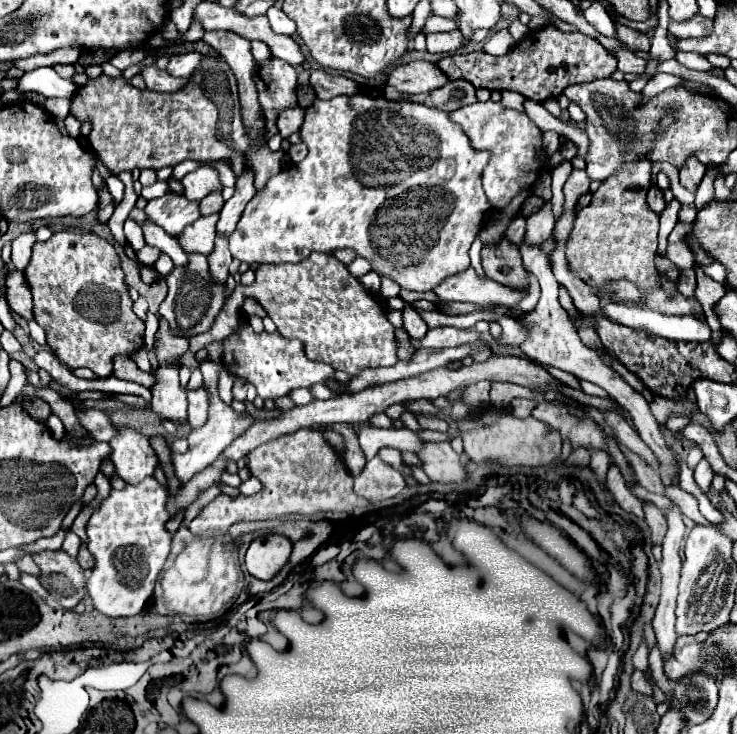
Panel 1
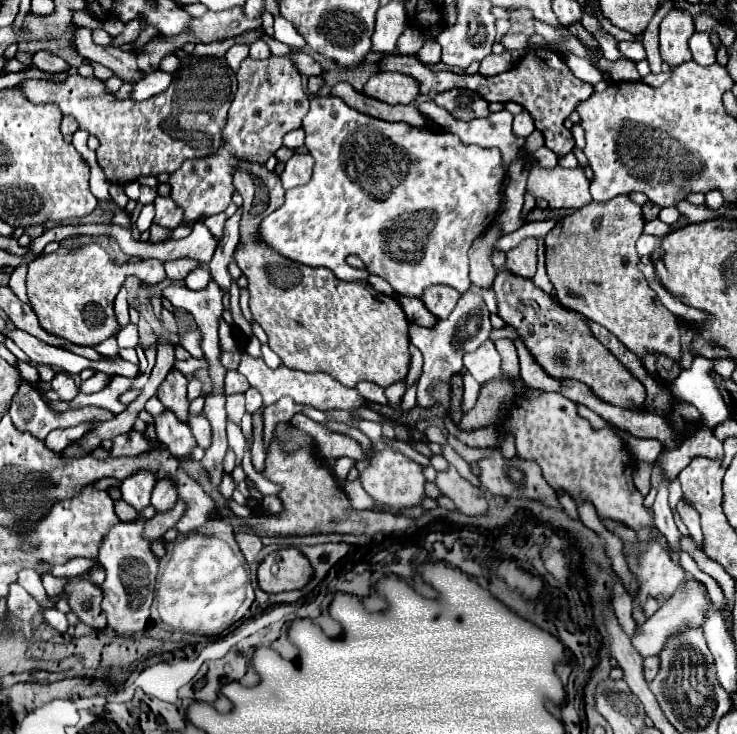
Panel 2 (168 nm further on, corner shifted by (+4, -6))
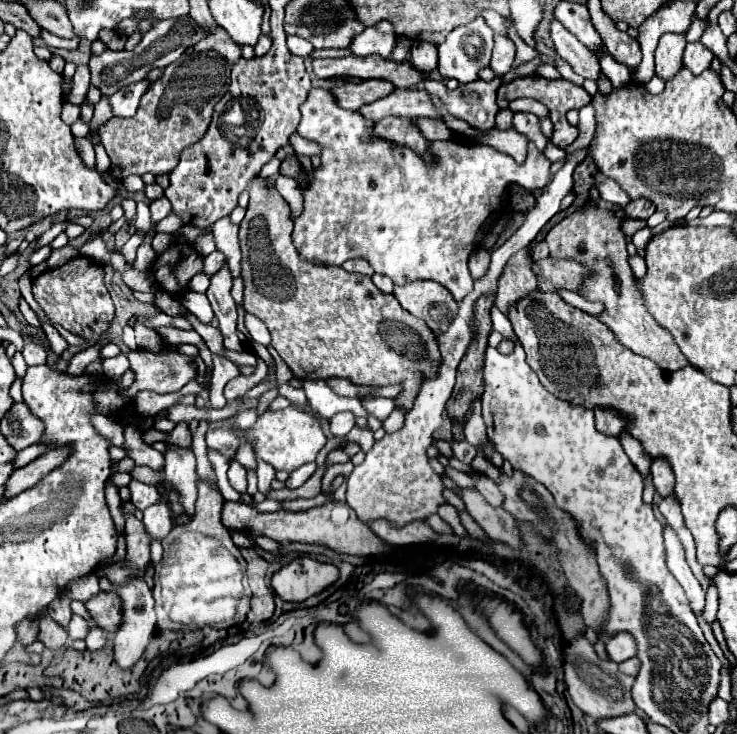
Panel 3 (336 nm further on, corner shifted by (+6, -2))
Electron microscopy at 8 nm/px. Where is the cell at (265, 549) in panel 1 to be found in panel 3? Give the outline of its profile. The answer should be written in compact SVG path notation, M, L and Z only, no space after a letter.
M296 557L278 569L270 585L284 601L304 601L338 579L338 569L310 557Z

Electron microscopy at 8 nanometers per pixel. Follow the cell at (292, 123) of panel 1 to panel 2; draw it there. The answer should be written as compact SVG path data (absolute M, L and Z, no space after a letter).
M296 129L296 131L290 131L286 137L284 137L284 145L290 147L290 149L298 149L304 145L304 131L302 129Z

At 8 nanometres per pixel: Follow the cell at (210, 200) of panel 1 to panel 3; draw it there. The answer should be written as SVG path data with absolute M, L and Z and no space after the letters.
M228 217L218 219L212 227L210 227L214 241L216 241L216 249L222 251L226 255L228 267L232 277L240 275L240 245L238 245L238 225L234 225Z

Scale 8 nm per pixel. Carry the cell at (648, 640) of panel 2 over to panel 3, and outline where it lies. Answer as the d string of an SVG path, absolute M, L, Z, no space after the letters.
M628 631L616 633L616 635L612 637L612 641L606 645L606 651L608 651L608 655L610 655L612 661L622 663L622 661L626 661L626 659L638 655L636 639L634 639L634 635L628 633Z

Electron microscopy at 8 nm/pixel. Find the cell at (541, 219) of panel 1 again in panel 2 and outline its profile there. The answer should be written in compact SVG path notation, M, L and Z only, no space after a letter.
M528 237L506 253L506 269L518 277L532 279L536 273L536 239Z

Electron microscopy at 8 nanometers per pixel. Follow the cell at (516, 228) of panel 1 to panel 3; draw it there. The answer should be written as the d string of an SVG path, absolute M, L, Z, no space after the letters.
M476 249L472 255L470 255L470 263L468 263L468 269L472 273L474 279L478 279L490 265L490 251L486 249Z

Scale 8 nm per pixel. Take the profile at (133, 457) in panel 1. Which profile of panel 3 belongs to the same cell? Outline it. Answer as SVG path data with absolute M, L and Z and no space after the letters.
M130 481L128 489L130 489L130 493L132 493L132 499L130 499L130 501L132 501L140 511L144 511L146 507L154 505L154 503L160 499L160 493L158 493L156 487L146 485L146 483L140 483L140 481Z

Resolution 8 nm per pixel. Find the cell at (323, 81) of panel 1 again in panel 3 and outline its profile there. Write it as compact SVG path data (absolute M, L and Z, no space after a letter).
M414 117L412 123L418 125L422 137L426 137L426 141L452 139L452 131L446 127L444 121L438 121L438 119L426 119L426 117Z

